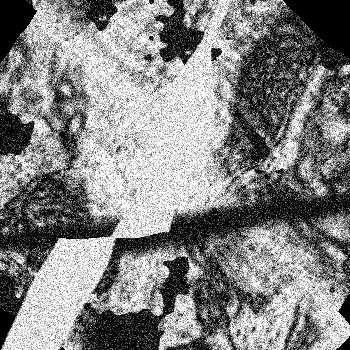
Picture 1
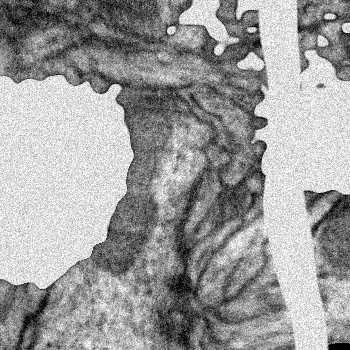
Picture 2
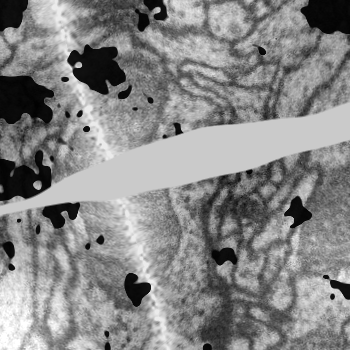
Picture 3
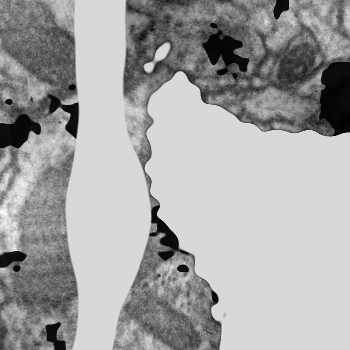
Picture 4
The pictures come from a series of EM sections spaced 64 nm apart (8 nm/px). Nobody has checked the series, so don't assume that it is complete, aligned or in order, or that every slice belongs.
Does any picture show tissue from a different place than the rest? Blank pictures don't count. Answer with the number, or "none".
1

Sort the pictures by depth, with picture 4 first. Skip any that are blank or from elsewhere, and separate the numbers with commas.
4, 3, 2

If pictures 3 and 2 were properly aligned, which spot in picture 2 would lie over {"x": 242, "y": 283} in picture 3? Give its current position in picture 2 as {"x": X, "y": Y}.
{"x": 207, "y": 289}

